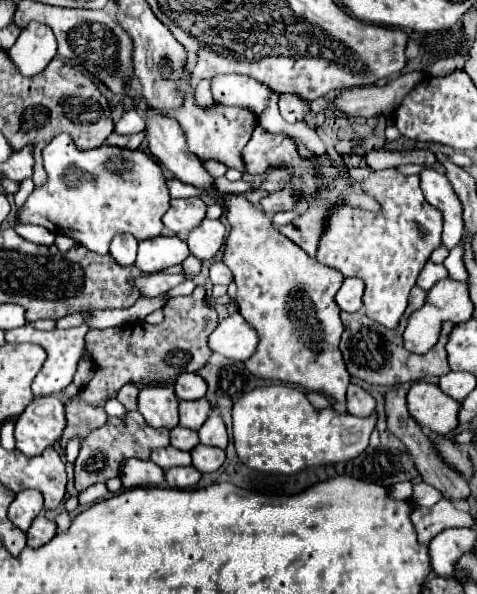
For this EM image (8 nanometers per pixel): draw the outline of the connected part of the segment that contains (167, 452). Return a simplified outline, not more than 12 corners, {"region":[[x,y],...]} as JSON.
{"region":[[166,446],[150,456],[160,468],[188,466],[190,452]]}

